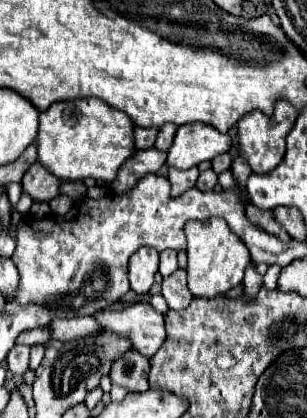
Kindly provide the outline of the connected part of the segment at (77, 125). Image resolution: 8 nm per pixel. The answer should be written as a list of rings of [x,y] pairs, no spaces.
[[[71,99],[71,101],[61,101],[53,103],[47,111],[39,115],[39,133],[37,133],[37,161],[47,167],[57,179],[61,181],[85,181],[87,177],[93,177],[97,181],[111,183],[123,165],[127,157],[135,151],[133,145],[133,123],[131,119],[109,107],[107,103],[99,99]]]

